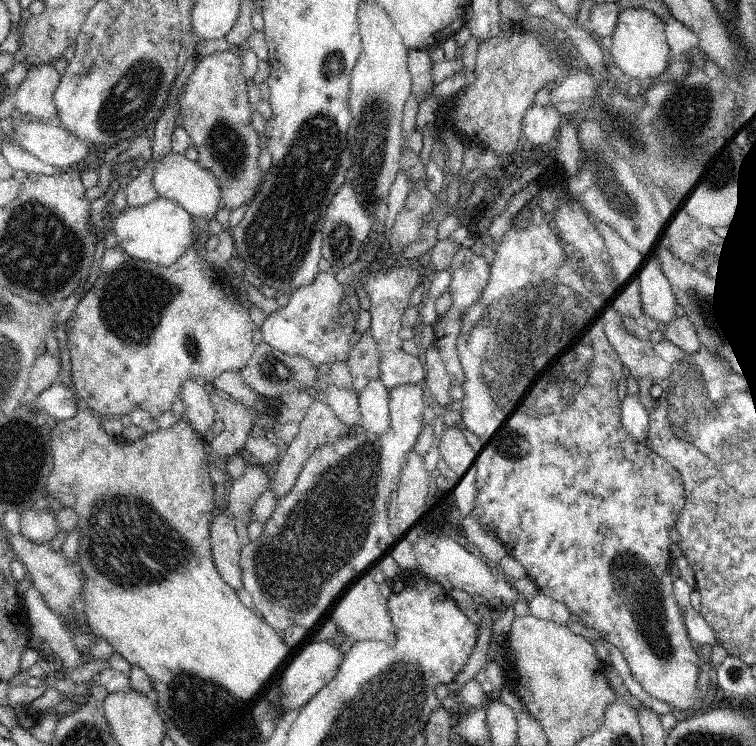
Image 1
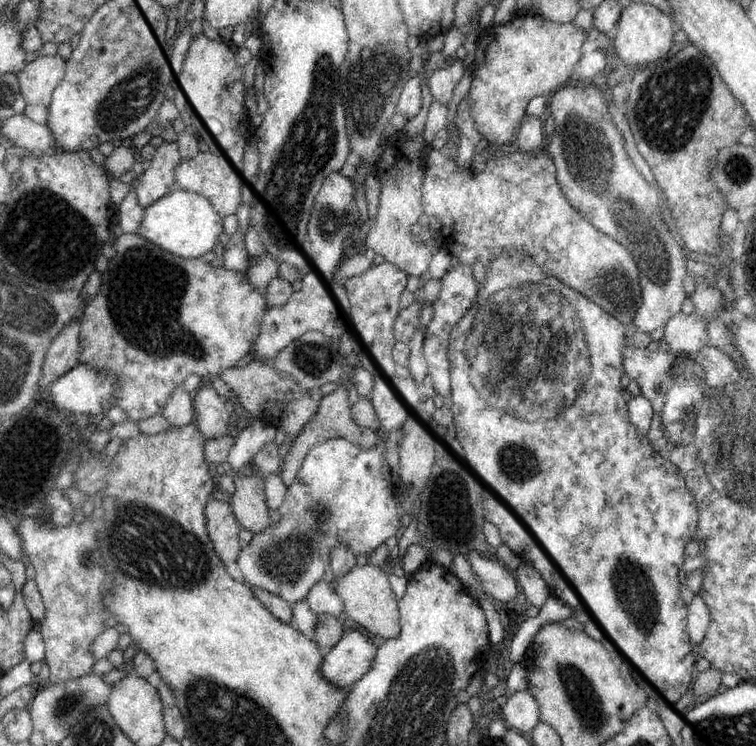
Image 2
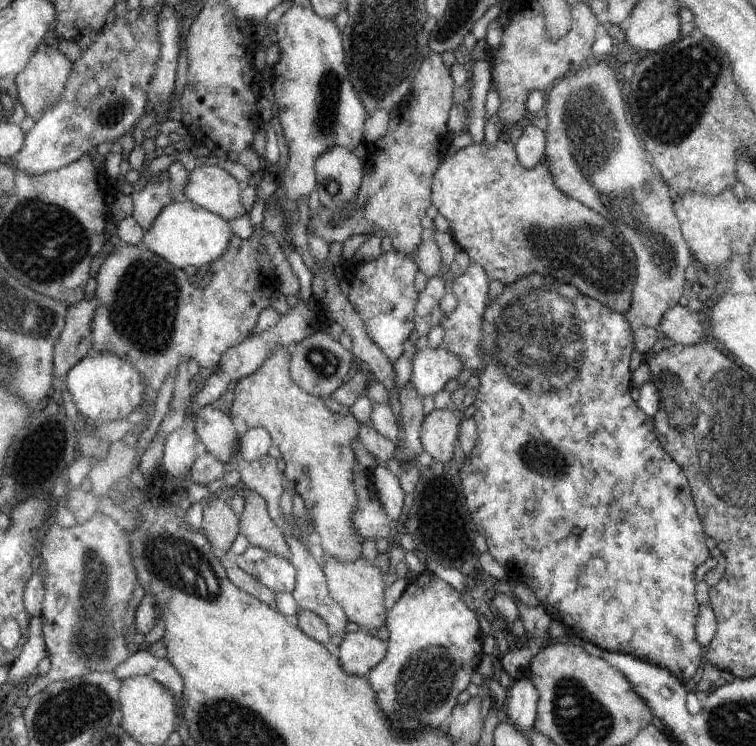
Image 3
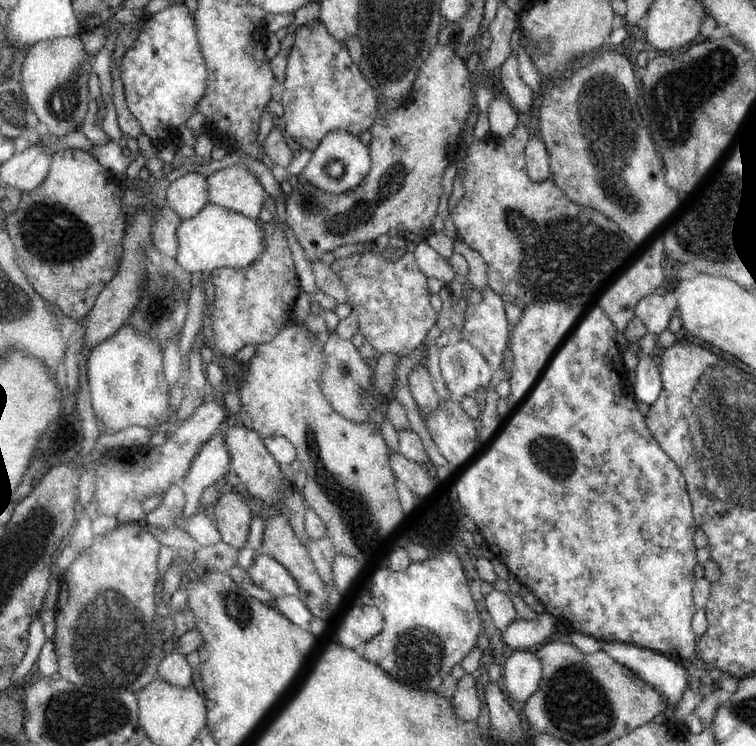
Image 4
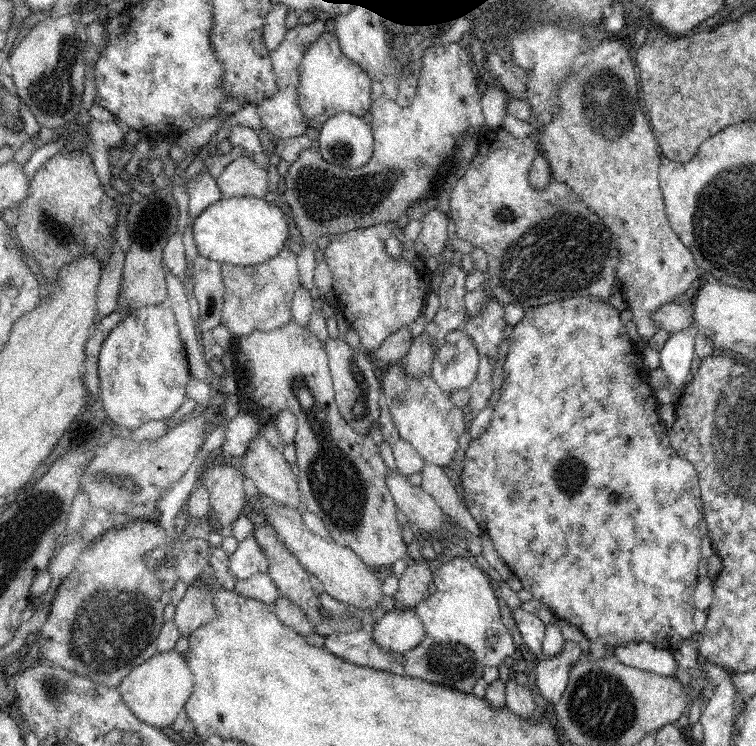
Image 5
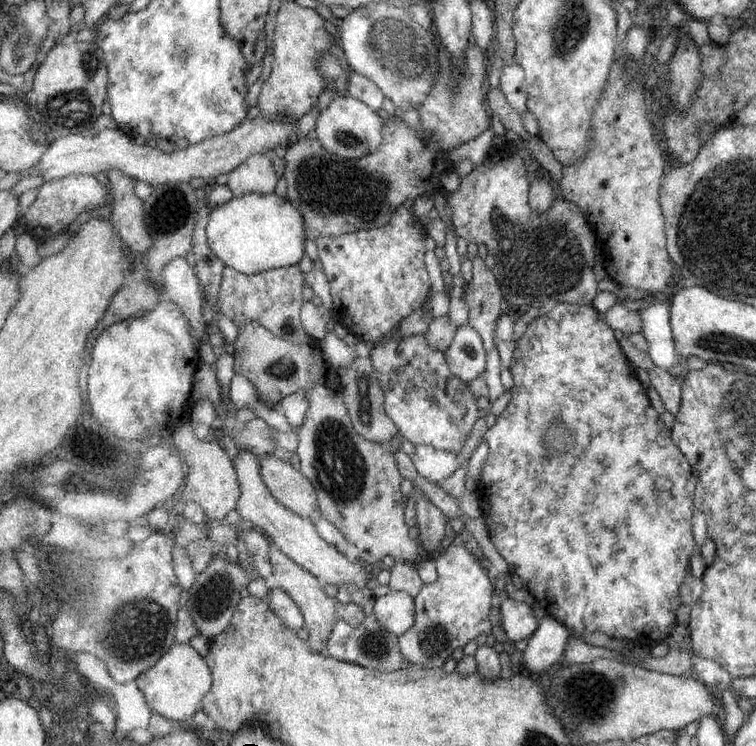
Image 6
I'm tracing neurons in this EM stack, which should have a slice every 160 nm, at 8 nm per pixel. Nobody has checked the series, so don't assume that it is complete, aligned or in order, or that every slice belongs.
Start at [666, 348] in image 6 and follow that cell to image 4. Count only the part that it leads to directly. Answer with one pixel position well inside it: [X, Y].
[648, 386]

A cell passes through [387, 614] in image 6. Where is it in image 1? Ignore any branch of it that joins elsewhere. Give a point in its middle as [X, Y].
[313, 663]

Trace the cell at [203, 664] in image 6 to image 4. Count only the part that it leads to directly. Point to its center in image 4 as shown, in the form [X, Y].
[172, 714]

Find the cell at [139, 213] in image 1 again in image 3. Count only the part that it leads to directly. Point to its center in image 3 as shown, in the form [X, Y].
[185, 234]

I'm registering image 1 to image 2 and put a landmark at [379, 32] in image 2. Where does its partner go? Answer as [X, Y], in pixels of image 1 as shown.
[387, 31]

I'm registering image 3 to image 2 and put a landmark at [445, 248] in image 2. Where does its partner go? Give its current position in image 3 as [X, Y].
[454, 241]

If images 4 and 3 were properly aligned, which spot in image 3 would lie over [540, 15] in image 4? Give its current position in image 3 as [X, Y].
[533, 10]

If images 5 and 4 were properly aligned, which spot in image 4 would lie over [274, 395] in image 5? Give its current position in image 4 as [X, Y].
[277, 406]

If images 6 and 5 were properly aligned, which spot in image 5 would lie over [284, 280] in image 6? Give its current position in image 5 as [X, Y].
[281, 275]

